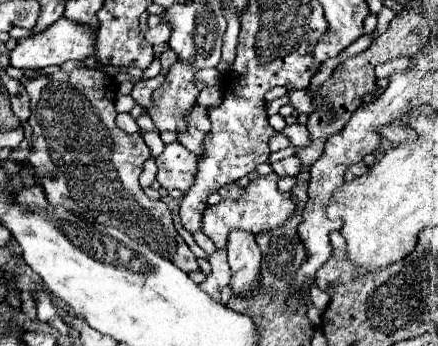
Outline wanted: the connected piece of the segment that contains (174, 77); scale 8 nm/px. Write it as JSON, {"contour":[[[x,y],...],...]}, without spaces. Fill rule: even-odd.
{"contour":[[[177,60],[161,88],[155,90],[155,104],[149,110],[149,116],[159,132],[181,132],[181,128],[185,128],[185,112],[189,112],[199,94],[199,88],[195,86],[195,72],[197,70],[193,70],[191,64]]]}

